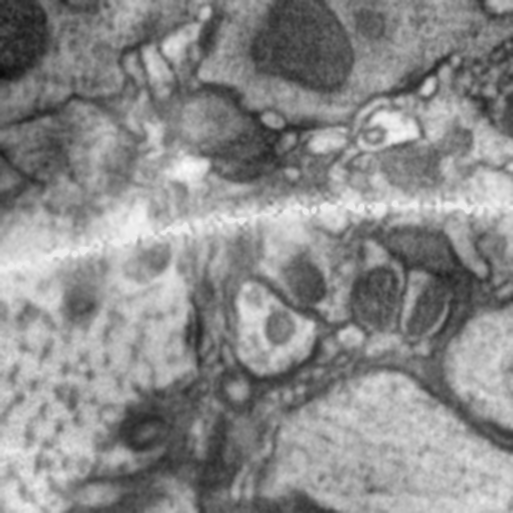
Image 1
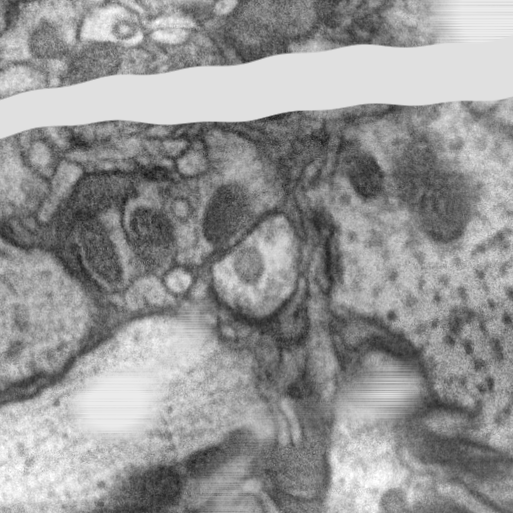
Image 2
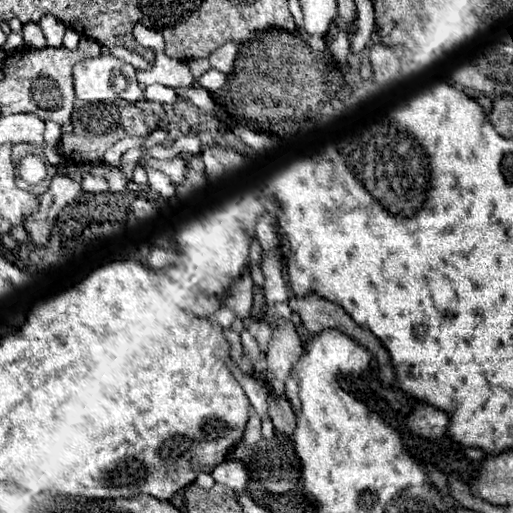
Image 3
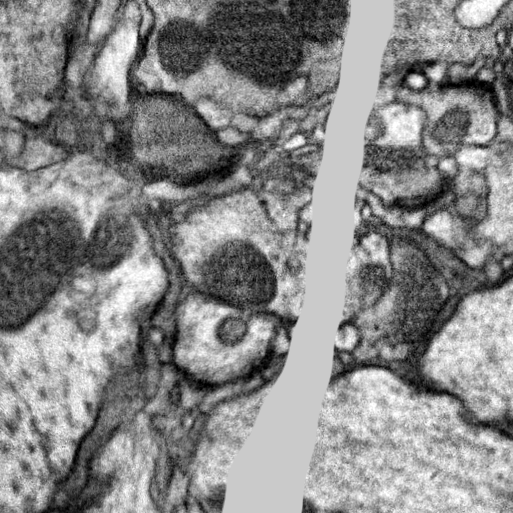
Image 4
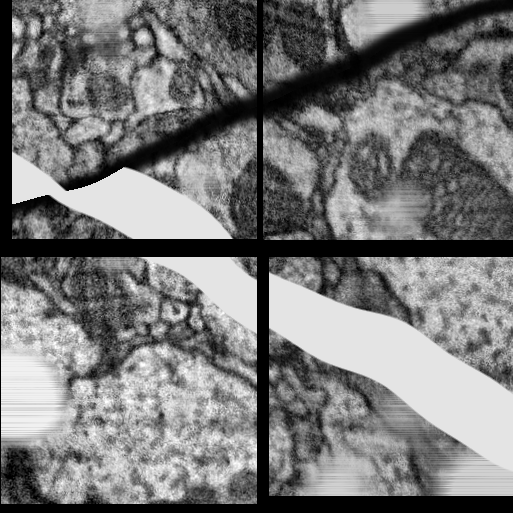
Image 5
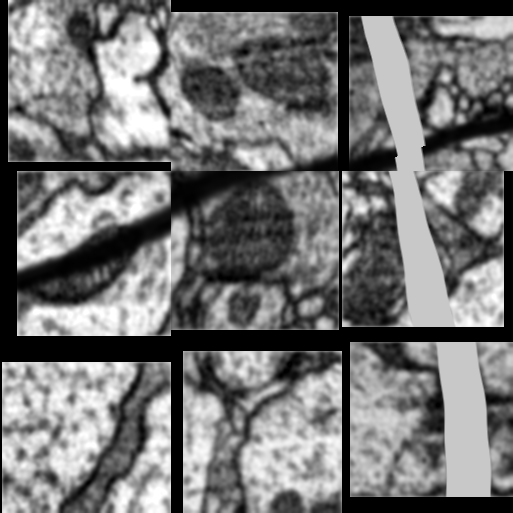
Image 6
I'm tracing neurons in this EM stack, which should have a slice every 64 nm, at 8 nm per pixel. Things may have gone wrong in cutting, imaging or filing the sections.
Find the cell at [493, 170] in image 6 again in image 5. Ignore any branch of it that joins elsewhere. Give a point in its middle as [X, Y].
[89, 159]

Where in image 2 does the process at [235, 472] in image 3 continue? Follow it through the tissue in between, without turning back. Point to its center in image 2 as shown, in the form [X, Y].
[253, 486]

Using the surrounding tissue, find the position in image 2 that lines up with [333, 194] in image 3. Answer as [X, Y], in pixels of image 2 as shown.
[380, 217]

